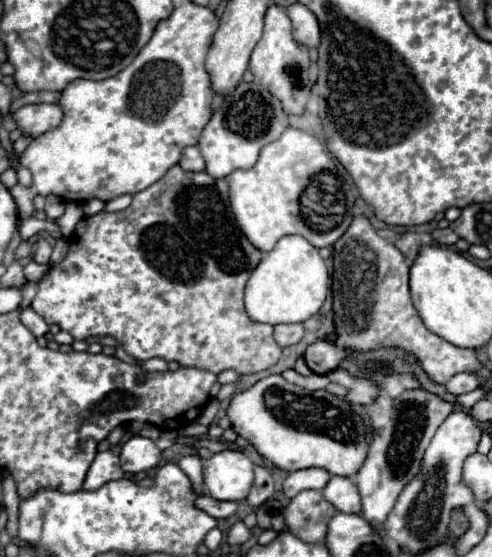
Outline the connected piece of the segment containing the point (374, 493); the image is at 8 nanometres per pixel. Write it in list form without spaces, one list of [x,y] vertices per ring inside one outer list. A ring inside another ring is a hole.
[[[373,373],[367,377],[381,387],[381,393],[373,405],[365,407],[373,419],[373,439],[367,459],[355,475],[355,481],[363,499],[363,517],[371,523],[371,527],[375,527],[375,531],[379,531],[395,507],[403,487],[419,473],[423,451],[427,449],[435,429],[453,411],[453,405],[419,389],[417,379],[411,375]]]

